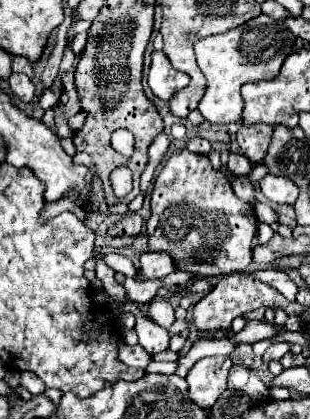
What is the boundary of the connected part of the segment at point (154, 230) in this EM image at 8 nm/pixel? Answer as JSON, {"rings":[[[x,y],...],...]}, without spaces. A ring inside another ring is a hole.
{"rings":[[[187,148],[171,154],[151,194],[149,250],[171,252],[179,260],[179,270],[211,278],[241,272],[251,264],[255,232],[257,218],[253,206],[235,196],[227,176],[215,170],[207,156],[193,154]]]}

